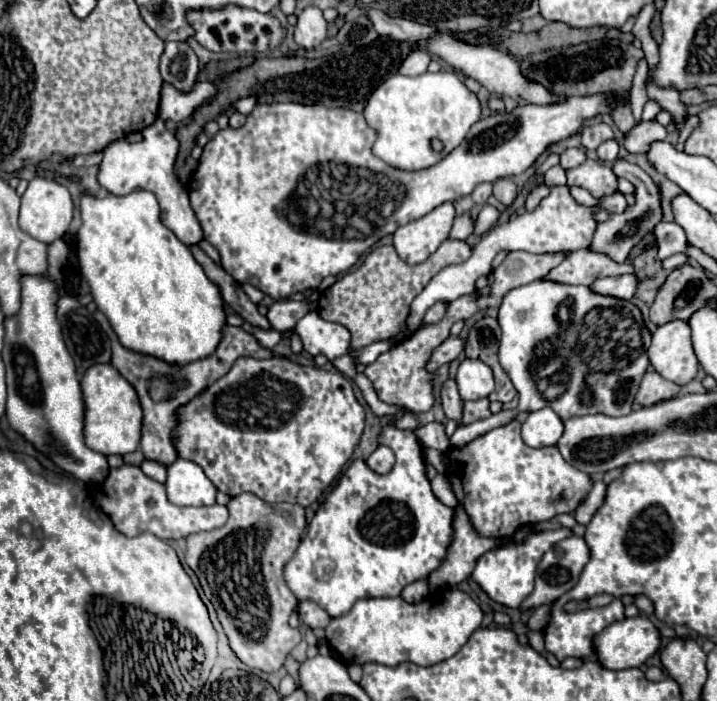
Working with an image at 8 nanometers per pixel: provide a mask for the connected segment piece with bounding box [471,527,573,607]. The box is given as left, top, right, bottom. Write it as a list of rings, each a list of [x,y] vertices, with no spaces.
[[[557,529],[557,531],[541,531],[541,533],[531,533],[523,543],[513,543],[513,545],[505,545],[505,547],[497,547],[487,551],[483,557],[479,557],[475,571],[473,571],[473,579],[481,585],[481,589],[497,603],[505,605],[505,607],[515,607],[521,605],[527,595],[534,589],[535,578],[537,575],[537,563],[541,560],[544,553],[547,552],[557,541],[563,541],[567,537],[571,537],[573,531],[571,529]]]

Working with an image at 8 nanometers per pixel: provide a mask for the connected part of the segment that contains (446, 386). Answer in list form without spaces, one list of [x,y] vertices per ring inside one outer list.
[[[447,379],[441,387],[441,405],[443,405],[443,411],[449,419],[461,421],[463,403],[461,403],[461,397],[459,397],[459,391],[457,391],[457,385],[453,379]]]

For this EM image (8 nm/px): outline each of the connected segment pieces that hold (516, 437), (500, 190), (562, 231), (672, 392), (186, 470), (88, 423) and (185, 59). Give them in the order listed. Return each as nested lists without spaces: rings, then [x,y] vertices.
[[[517,419],[491,429],[463,447],[449,447],[445,459],[445,475],[451,489],[481,537],[505,539],[523,525],[575,513],[593,487],[593,479],[567,465],[557,447],[527,447],[521,439],[521,423]]]
[[[499,179],[493,183],[493,195],[497,197],[497,201],[509,207],[517,199],[517,185],[511,179]]]
[[[555,185],[551,187],[551,193],[541,199],[541,203],[537,205],[537,209],[533,213],[521,213],[515,219],[495,227],[493,231],[489,231],[487,235],[483,235],[483,239],[473,247],[473,255],[459,263],[459,265],[449,265],[447,269],[439,271],[429,285],[413,299],[411,309],[409,309],[409,317],[407,317],[407,329],[409,331],[417,331],[423,323],[423,317],[427,313],[427,309],[435,303],[451,303],[463,295],[469,295],[475,291],[475,281],[483,275],[487,275],[491,271],[491,261],[495,259],[495,255],[503,249],[509,251],[529,251],[529,253],[549,253],[549,251],[579,251],[579,249],[587,249],[591,245],[593,233],[597,229],[597,221],[595,221],[595,213],[601,211],[599,205],[593,207],[585,207],[579,205],[571,193],[567,185]]]
[[[649,369],[643,375],[643,381],[641,381],[641,387],[639,387],[639,393],[637,393],[635,401],[643,407],[649,407],[649,405],[655,405],[659,401],[677,397],[681,393],[681,389],[683,389],[681,385],[671,383],[671,381],[663,379],[655,369]]]
[[[175,459],[167,469],[167,497],[175,505],[213,505],[217,489],[207,479],[203,469],[185,459]]]
[[[111,363],[91,365],[83,379],[83,401],[85,401],[85,443],[87,447],[103,455],[125,455],[137,449],[141,439],[141,405],[135,389],[121,377]]]
[[[167,41],[161,55],[161,77],[179,91],[191,91],[199,73],[197,55],[185,41]]]

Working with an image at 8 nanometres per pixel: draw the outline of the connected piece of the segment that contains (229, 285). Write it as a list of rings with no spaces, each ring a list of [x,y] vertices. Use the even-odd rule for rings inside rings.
[[[191,245],[191,253],[199,261],[199,265],[203,265],[207,277],[211,277],[211,281],[215,281],[221,287],[221,295],[223,295],[225,303],[229,303],[247,323],[269,329],[269,321],[257,311],[255,303],[249,301],[249,297],[243,293],[241,285],[221,265],[217,265],[199,245]]]

